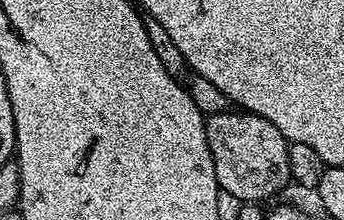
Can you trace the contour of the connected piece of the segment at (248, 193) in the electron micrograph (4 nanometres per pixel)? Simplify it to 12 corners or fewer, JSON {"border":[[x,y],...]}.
{"border":[[245,110],[206,117],[219,189],[266,202],[291,183],[290,144]]}

